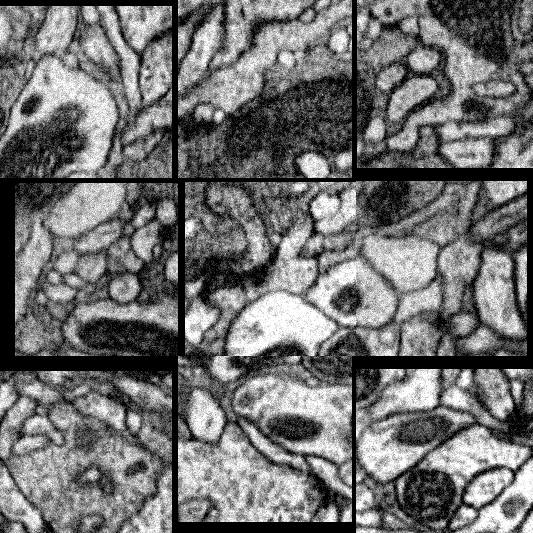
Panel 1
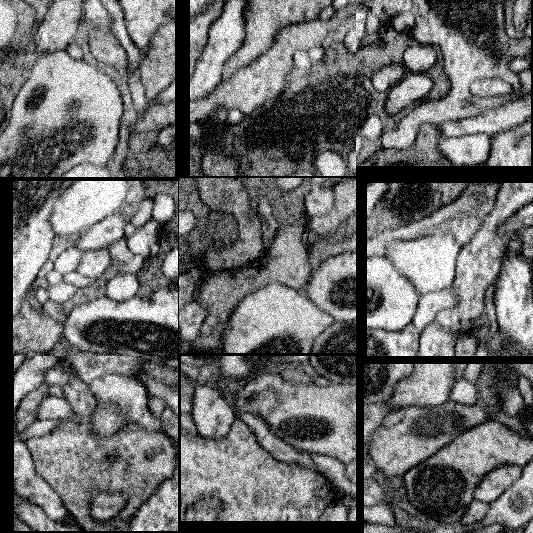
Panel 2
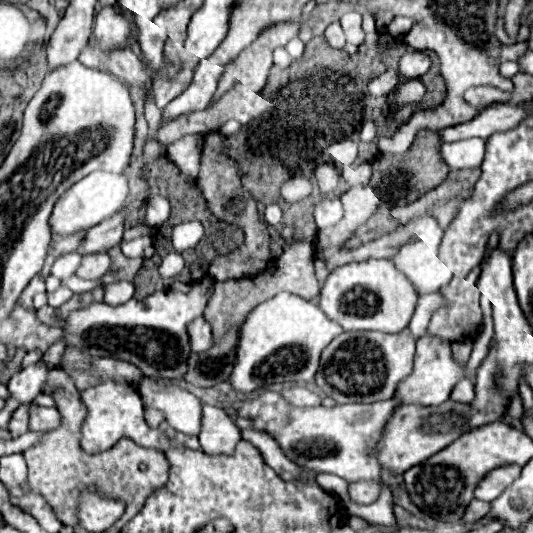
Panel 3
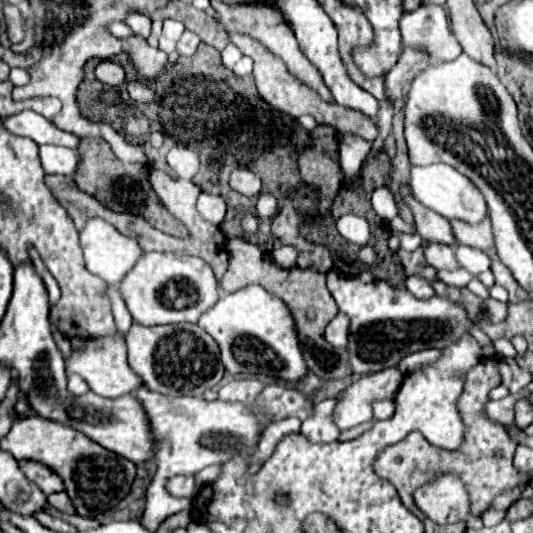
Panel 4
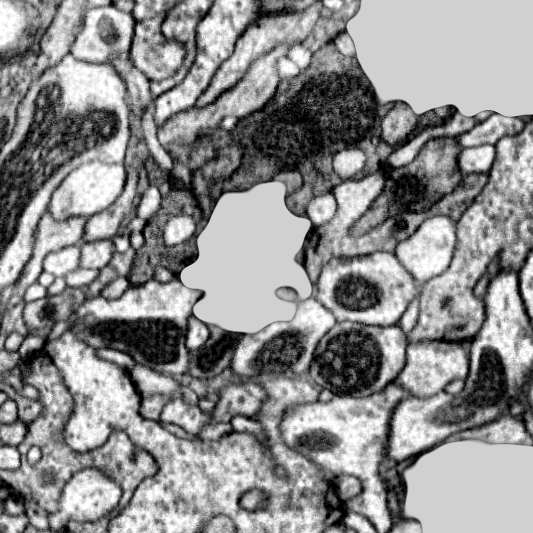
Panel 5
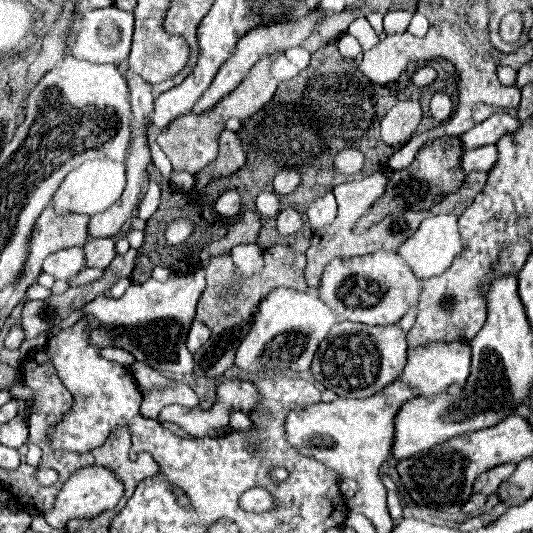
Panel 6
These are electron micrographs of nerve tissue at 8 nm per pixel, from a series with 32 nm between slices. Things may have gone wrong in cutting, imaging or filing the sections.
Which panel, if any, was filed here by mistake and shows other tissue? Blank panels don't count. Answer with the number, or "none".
none

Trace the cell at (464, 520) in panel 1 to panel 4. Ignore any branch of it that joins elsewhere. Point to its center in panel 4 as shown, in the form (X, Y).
(60, 501)

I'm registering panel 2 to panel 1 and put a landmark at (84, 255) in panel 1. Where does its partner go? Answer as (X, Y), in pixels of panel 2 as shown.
(81, 253)

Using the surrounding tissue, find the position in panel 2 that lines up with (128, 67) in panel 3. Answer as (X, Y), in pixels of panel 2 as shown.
(117, 59)

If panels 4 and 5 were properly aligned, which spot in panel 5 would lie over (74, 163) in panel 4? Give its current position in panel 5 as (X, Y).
(458, 163)

